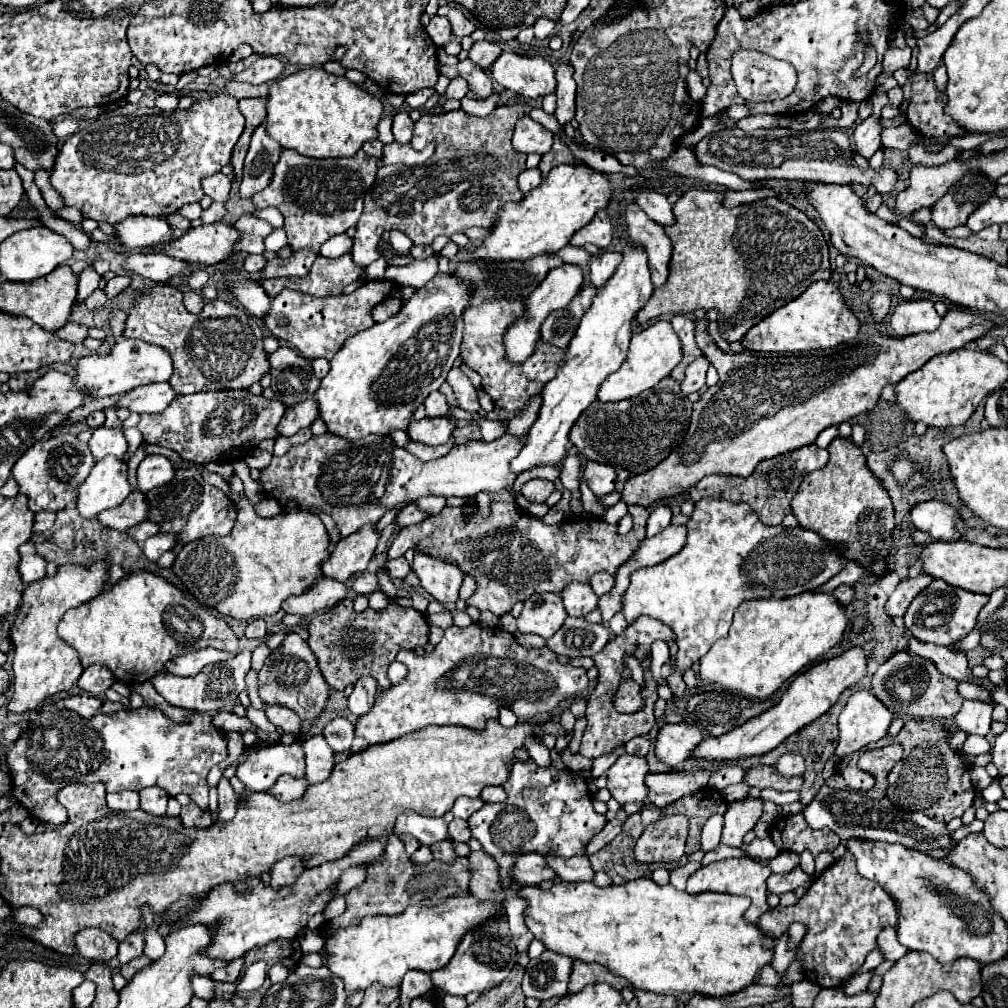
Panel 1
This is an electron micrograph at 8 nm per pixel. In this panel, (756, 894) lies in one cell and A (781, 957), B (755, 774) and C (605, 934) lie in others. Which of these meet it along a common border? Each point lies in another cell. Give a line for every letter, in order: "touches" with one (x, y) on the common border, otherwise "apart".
A: apart
B: apart
C: touches (728, 893)

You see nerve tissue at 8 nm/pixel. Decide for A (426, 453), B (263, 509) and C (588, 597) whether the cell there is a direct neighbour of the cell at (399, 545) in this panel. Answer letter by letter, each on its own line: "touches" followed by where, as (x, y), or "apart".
A: apart
B: apart
C: touches (573, 581)

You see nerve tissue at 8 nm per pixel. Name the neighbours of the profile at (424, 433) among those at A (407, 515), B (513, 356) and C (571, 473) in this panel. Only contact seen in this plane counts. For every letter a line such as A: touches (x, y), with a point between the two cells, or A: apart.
A: apart
B: apart
C: apart

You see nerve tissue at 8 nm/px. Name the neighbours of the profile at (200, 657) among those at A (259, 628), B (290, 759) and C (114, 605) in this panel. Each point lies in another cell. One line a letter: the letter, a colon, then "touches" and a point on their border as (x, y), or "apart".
A: apart
B: apart
C: touches (198, 649)

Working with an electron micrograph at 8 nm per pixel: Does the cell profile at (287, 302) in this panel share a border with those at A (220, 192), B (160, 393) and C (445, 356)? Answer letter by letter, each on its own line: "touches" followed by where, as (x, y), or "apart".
A: apart
B: apart
C: touches (349, 337)

